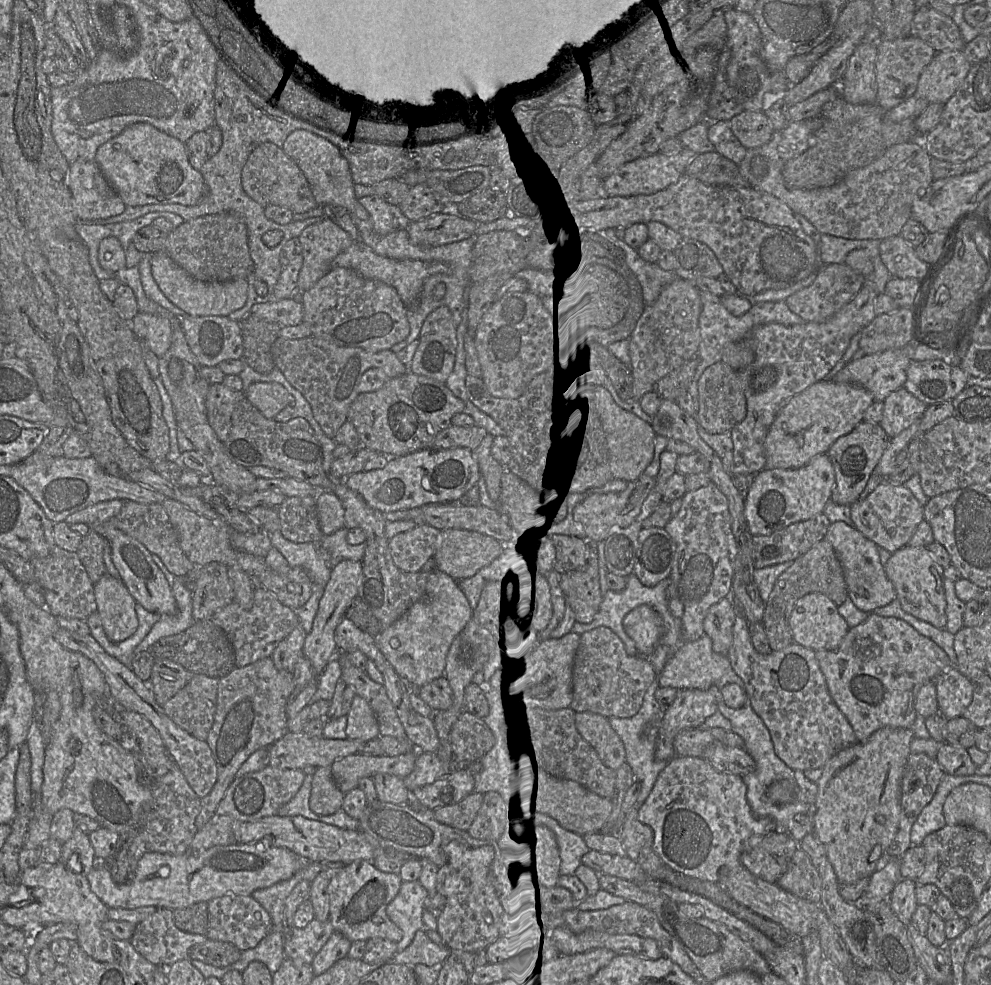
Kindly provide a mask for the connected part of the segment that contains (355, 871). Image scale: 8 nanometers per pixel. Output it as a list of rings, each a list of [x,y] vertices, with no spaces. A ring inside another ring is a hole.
[[[357,860],[332,871],[329,921],[335,932],[343,934],[350,942],[383,938],[398,943],[403,933],[387,917],[386,908],[397,896],[402,882],[398,874],[382,872],[371,861],[366,860]]]

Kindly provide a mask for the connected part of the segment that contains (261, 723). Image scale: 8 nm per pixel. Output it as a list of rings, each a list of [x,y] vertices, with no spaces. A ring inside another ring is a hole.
[[[272,657],[234,668],[219,679],[214,722],[205,740],[216,762],[218,778],[211,792],[201,799],[197,831],[214,815],[241,765],[254,752],[268,748],[288,732],[286,704],[295,687],[294,674],[277,669]]]

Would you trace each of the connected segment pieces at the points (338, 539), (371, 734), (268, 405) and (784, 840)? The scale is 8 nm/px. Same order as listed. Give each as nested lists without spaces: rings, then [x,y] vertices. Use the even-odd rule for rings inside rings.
[[[343,527],[331,535],[325,535],[321,540],[321,546],[329,554],[329,568],[332,569],[342,560],[362,562],[367,547],[366,542],[351,545],[346,537],[348,528]]]
[[[355,695],[347,715],[347,738],[351,740],[368,741],[380,736],[376,716],[362,697]]]
[[[276,382],[252,383],[246,389],[245,397],[268,419],[273,419],[294,401],[291,394]]]
[[[771,830],[751,836],[741,851],[739,861],[751,874],[776,883],[788,868],[798,843],[787,832]]]

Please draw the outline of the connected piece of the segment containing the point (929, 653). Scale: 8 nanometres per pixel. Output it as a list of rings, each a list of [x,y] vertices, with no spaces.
[[[873,613],[862,624],[848,630],[837,650],[816,651],[815,657],[833,702],[850,723],[859,743],[865,742],[882,728],[911,729],[917,717],[914,701],[919,689],[929,682],[935,682],[941,673],[955,668],[943,649],[905,621]]]

